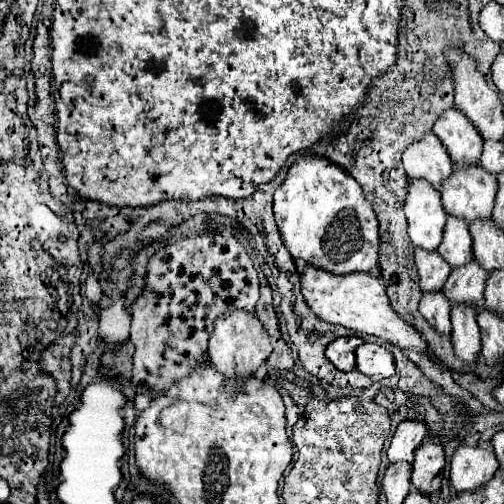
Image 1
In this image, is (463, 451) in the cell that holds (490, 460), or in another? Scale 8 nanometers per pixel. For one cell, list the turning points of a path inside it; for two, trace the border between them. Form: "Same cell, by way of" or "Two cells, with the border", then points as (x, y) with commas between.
Same cell, by way of (477, 461)

